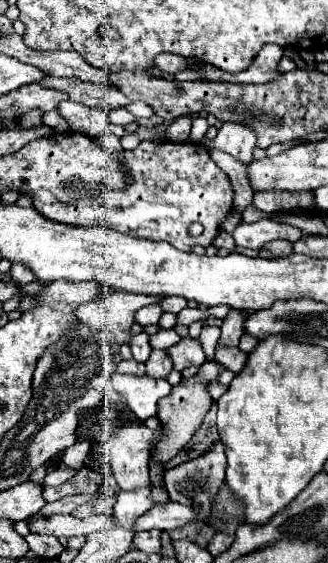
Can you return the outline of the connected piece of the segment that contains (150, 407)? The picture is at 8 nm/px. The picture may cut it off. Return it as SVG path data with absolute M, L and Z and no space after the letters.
M111 375L113 389L127 401L129 409L141 419L149 419L157 415L159 401L171 395L171 385L165 379L151 377L133 377L133 375Z

